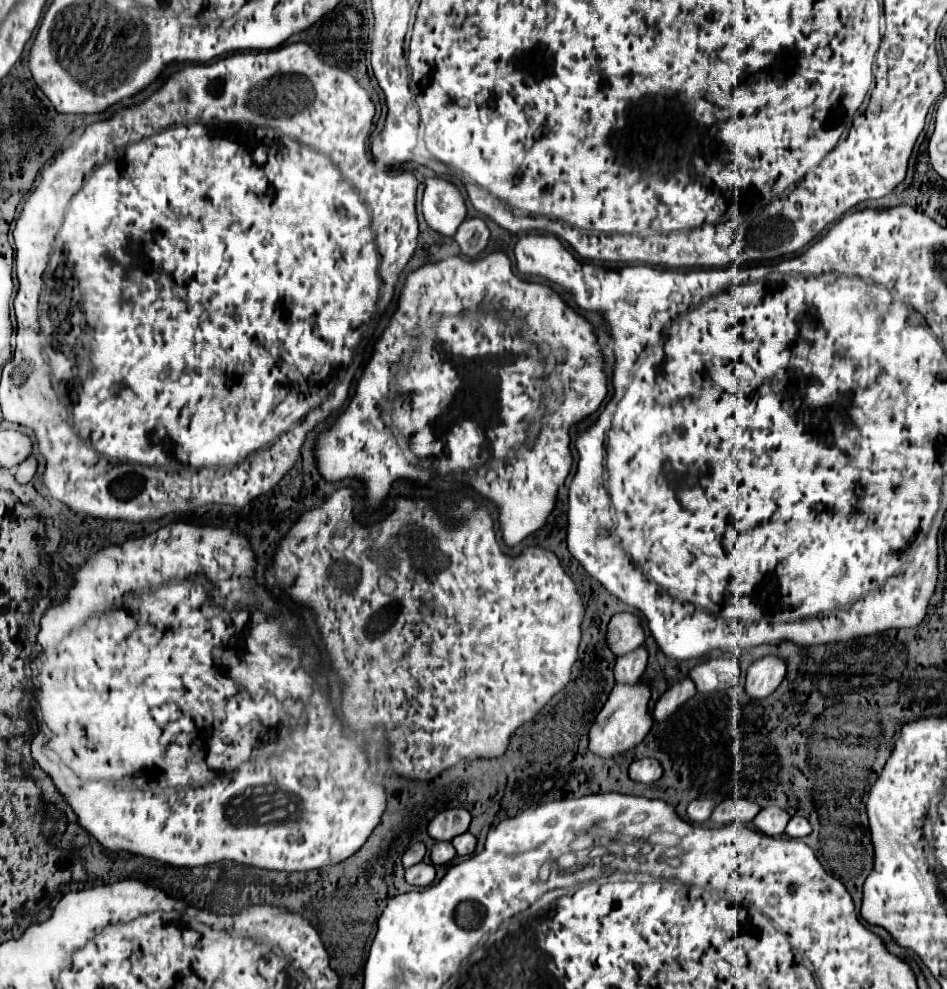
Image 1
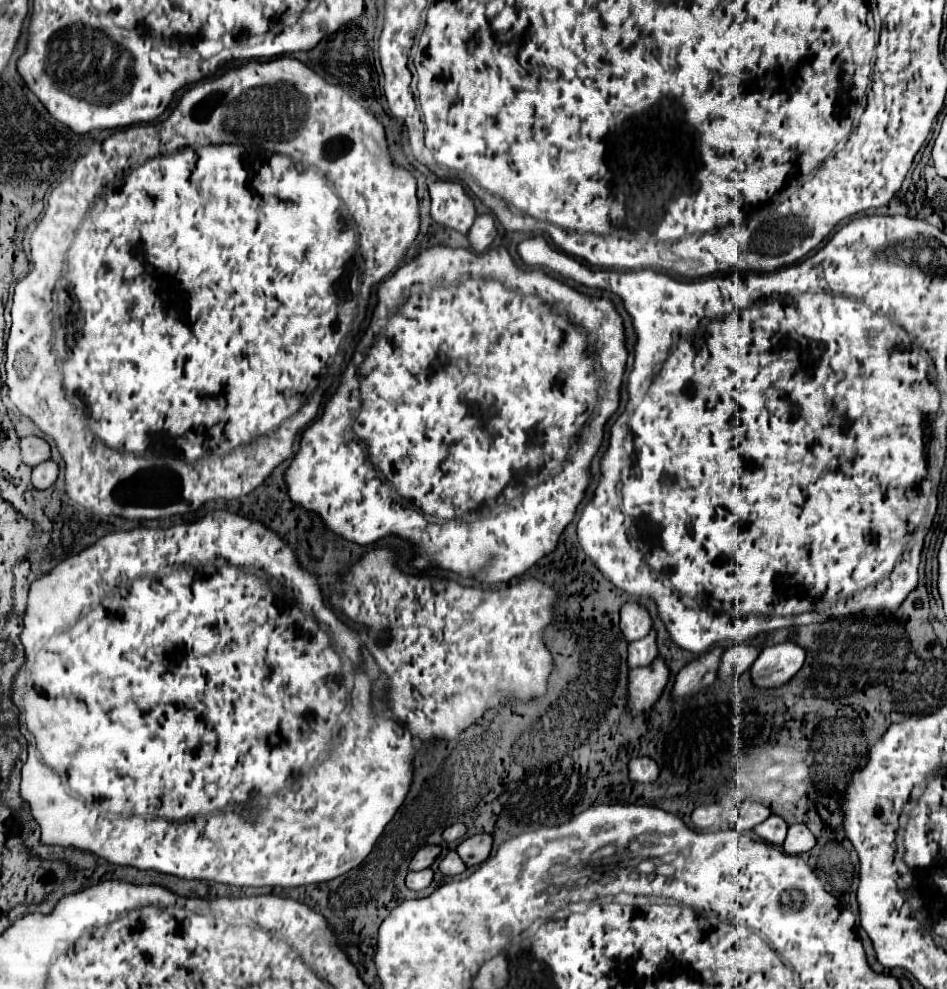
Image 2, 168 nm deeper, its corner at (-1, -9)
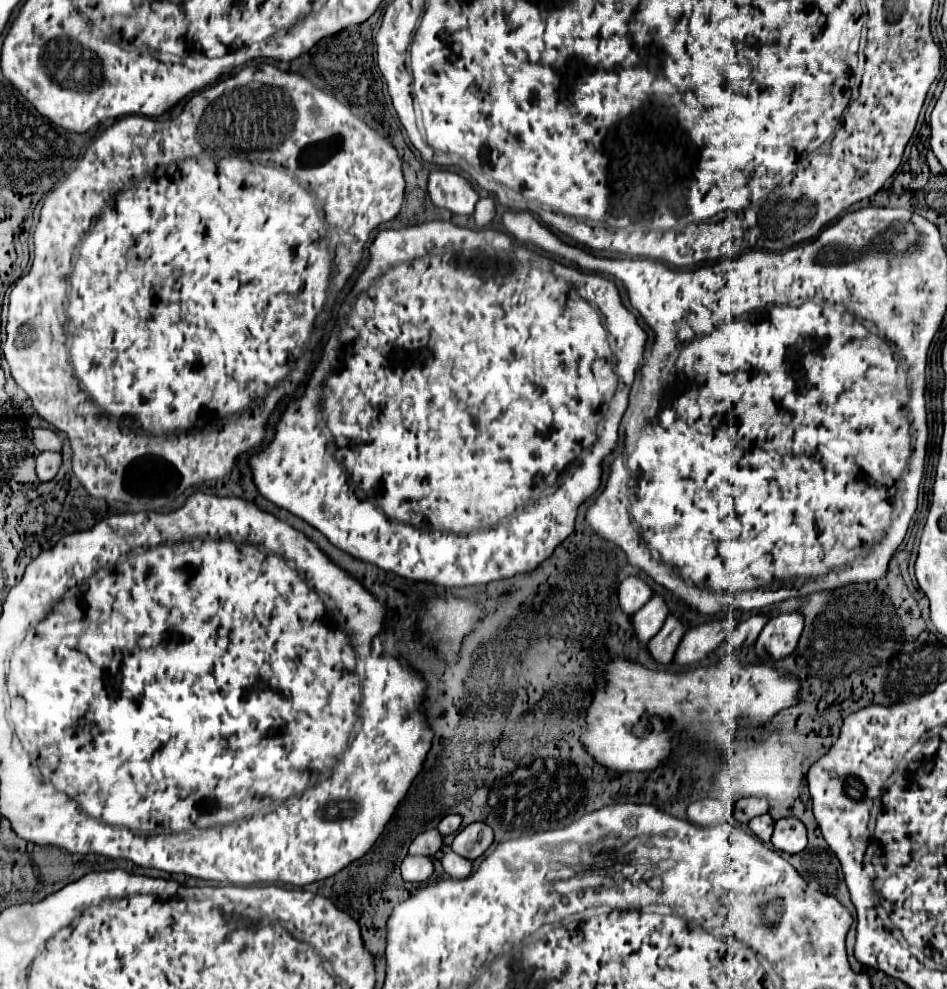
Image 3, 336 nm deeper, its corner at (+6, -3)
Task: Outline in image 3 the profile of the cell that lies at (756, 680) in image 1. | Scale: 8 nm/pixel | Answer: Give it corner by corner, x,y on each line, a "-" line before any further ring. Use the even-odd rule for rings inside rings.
784,612
770,618
756,640
756,654
762,660
778,660
788,656
798,644
802,626
804,616
800,612

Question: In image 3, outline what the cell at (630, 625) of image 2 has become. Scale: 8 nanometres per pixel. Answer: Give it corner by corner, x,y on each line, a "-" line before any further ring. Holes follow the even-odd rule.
640,576
624,578
618,588
620,606
628,616
632,616
638,608
642,608
650,600
650,596
652,596
652,590

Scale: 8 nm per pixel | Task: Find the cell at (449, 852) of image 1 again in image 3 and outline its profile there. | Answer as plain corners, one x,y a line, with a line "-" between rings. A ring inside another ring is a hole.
448,852
444,858
442,858
442,866
444,870
452,876
452,878
466,878
470,876
472,872
472,862
468,858
462,858
460,854
456,852

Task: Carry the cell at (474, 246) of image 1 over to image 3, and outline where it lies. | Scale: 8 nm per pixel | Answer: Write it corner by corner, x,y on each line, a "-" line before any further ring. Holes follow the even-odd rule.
492,196
478,200
476,210
474,210
474,220
476,220
478,228
484,228
494,218
494,212
496,212
496,206
494,206
494,198

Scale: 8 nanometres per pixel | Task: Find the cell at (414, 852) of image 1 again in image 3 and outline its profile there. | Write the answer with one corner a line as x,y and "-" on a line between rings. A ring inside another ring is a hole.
426,830
418,834
410,844
410,854
422,854
422,856
434,856
442,846
442,834
438,830

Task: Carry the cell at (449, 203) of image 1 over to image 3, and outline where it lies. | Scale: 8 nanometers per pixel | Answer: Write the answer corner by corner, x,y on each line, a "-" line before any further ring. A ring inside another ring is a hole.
432,170
428,178
428,194
432,202
440,208
448,208
454,214
472,214
478,192
470,186
466,178
450,170

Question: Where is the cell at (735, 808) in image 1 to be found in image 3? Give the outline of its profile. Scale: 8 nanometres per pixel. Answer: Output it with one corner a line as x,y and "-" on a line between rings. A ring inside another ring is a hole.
742,798
736,802
736,808
734,808
734,818
740,822
740,824
746,824
750,822
752,818
760,816
760,814
766,814
768,812
768,802
766,798

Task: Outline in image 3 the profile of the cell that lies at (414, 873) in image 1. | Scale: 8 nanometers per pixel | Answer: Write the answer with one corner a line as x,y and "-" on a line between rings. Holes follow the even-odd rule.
406,856
400,870
406,882
424,882
434,872
434,864
430,856

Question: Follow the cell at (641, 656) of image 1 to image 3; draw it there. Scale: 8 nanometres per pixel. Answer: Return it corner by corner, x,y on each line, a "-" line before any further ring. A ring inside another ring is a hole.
654,594
634,616
632,616
632,624
636,630
636,636
642,642
648,642
664,624
668,616
668,606
664,602
664,598
660,594

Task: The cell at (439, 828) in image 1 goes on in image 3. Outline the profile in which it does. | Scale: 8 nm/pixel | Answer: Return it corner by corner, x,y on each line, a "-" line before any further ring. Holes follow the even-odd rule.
450,814
450,816
446,816
446,818
438,824
438,830
440,830
442,836
452,834
452,832
458,832
460,822
462,822
462,816
458,816
458,814

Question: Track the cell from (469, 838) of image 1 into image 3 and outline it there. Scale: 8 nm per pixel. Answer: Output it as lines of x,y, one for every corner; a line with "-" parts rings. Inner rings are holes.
472,822
456,834
452,842
452,850
468,860
476,860
488,850
492,842
494,842
492,828
488,828
484,822

